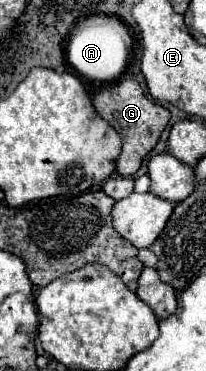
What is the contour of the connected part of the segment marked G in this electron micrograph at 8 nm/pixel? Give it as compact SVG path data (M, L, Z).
M125 78L115 86L107 86L107 88L99 90L93 98L93 106L105 122L109 122L119 134L123 134L123 150L115 162L115 170L121 176L133 176L139 170L143 158L157 144L165 126L169 124L169 116L171 116L169 110L163 108L161 104L149 100L135 78Z

